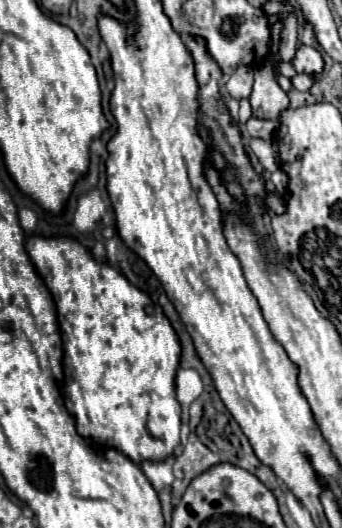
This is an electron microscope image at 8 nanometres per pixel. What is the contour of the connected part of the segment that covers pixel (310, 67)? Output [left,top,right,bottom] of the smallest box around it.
[293,45,325,75]

